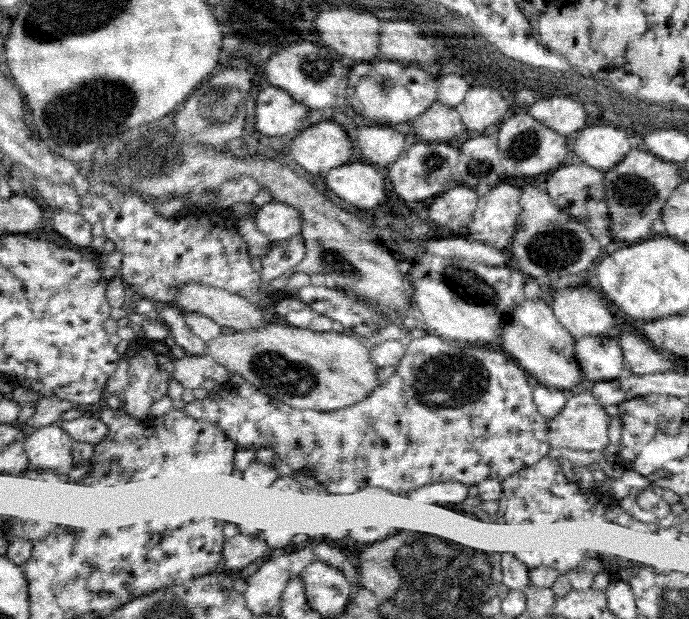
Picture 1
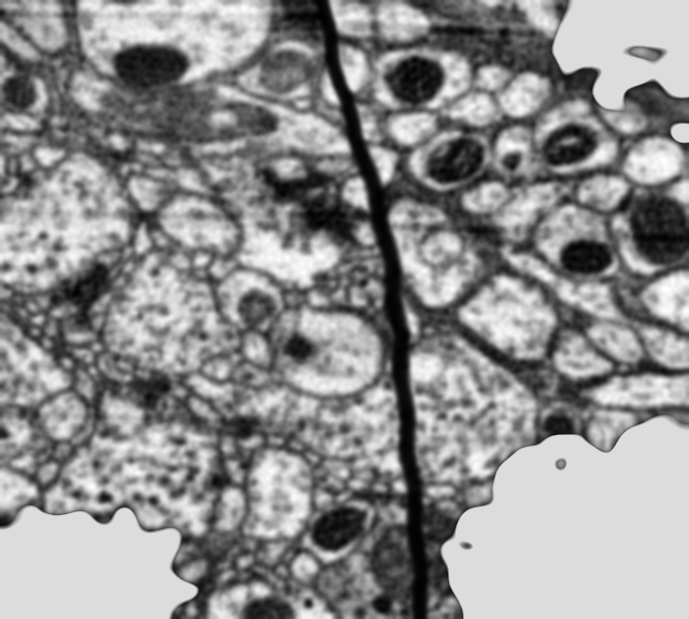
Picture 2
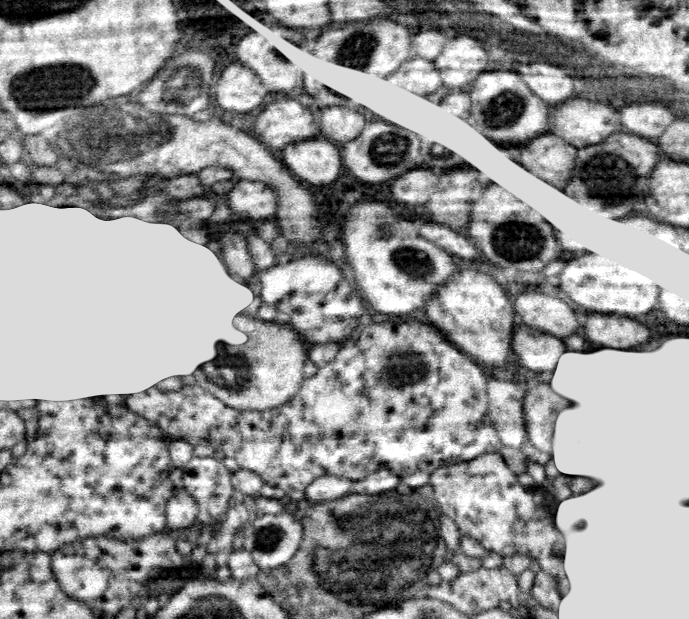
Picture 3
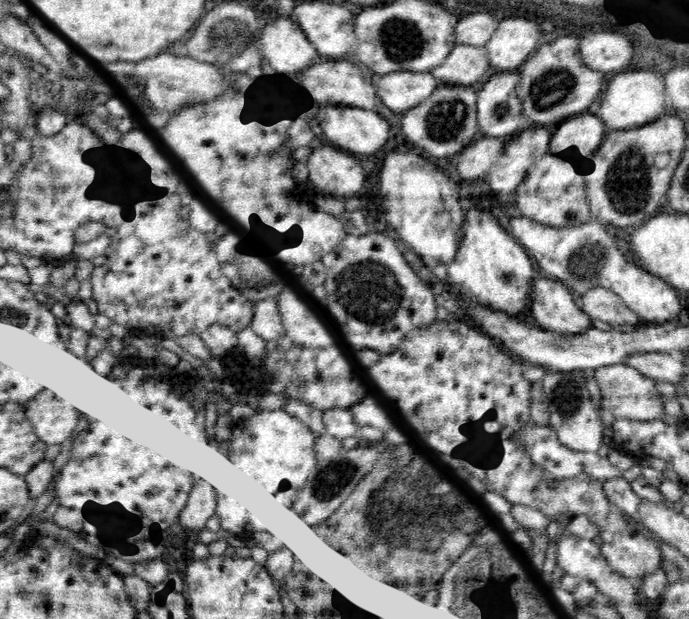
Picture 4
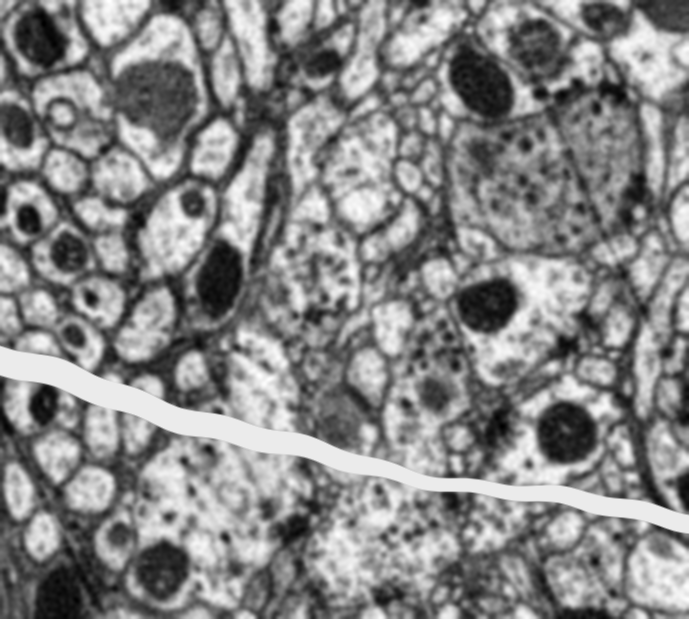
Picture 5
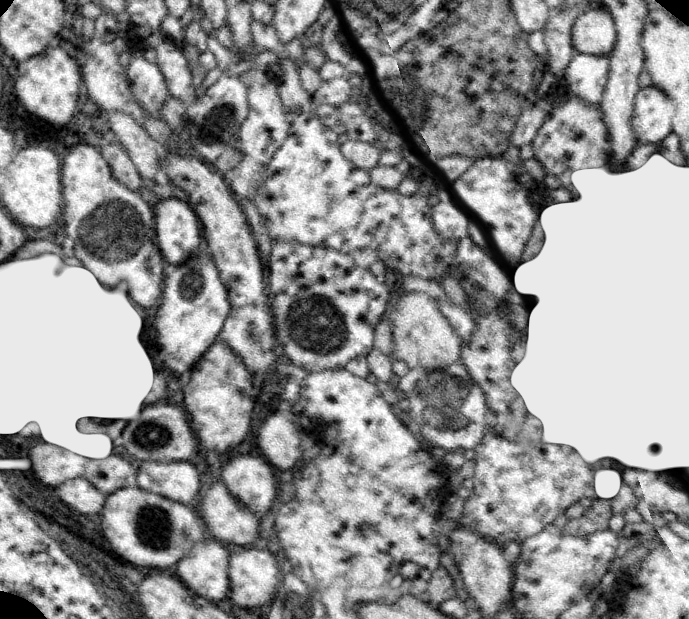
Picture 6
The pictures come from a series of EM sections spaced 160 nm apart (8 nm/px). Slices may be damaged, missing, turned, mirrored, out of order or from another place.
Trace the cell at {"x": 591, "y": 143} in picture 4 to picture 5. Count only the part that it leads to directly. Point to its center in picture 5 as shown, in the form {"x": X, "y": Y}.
{"x": 67, "y": 173}

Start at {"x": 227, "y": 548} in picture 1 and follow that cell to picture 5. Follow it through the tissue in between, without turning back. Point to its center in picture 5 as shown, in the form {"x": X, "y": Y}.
{"x": 601, "y": 371}

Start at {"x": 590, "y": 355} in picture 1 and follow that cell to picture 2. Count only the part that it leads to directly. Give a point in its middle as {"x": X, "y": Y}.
{"x": 573, "y": 356}

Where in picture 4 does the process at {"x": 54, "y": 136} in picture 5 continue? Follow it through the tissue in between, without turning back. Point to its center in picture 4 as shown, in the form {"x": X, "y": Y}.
{"x": 625, "y": 178}

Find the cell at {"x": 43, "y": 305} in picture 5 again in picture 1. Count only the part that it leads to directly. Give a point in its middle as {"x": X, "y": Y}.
{"x": 439, "y": 124}

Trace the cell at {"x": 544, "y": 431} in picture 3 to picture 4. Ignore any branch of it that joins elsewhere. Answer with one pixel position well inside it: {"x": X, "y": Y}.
{"x": 629, "y": 394}

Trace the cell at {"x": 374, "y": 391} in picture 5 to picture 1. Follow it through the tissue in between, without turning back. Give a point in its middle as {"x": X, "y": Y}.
{"x": 314, "y": 370}

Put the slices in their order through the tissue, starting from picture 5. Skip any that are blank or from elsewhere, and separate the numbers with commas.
5, 6, 4, 2, 3, 1

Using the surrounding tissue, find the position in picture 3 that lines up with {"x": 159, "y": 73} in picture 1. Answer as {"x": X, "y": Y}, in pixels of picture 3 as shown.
{"x": 132, "y": 68}

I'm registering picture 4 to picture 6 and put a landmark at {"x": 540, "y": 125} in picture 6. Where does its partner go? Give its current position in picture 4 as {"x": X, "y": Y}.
{"x": 263, "y": 587}

